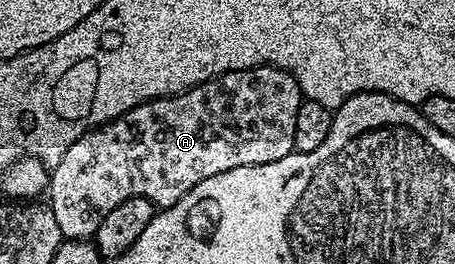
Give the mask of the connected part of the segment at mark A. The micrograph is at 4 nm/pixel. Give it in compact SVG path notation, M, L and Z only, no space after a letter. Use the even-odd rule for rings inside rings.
M259 65L256 69L223 73L211 81L195 85L184 93L177 93L173 97L159 97L156 101L146 101L125 111L125 115L105 122L97 129L87 130L75 140L73 147L69 147L69 151L65 151L61 163L53 166L49 173L49 197L51 193L49 204L53 215L57 218L57 227L61 227L64 238L91 239L94 238L97 227L101 227L101 219L105 219L105 215L109 215L109 211L113 211L113 207L117 207L117 203L125 203L125 199L144 197L159 209L168 209L173 203L181 200L193 187L197 187L197 183L201 183L205 179L213 179L213 175L221 175L221 171L233 171L233 167L249 167L285 159L285 155L295 152L293 131L297 127L297 111L304 100L303 94L299 92L299 84L296 83L295 76L286 73L283 69L278 69L276 65Z

